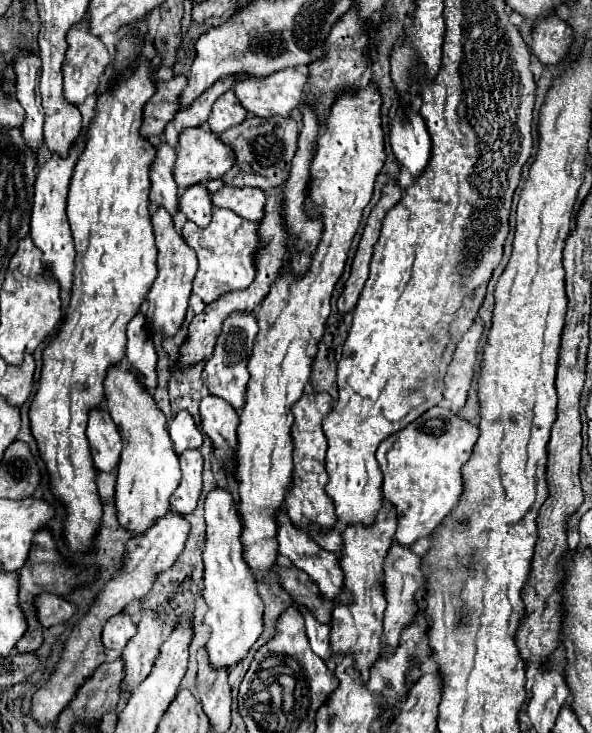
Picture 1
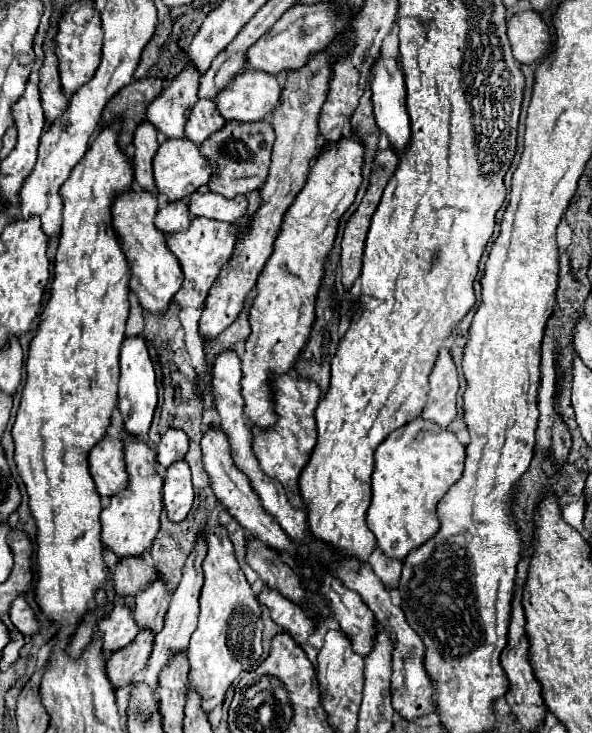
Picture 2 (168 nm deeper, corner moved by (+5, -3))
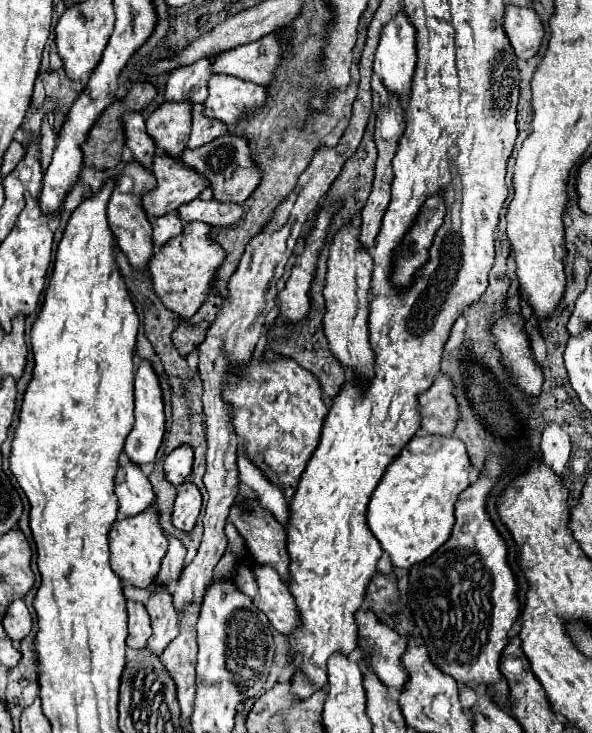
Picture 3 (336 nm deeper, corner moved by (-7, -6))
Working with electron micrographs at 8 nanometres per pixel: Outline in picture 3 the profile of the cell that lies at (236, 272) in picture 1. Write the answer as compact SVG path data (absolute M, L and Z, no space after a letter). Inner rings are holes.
M204 222L186 224L184 232L158 248L148 262L152 290L162 300L162 304L182 320L188 320L196 314L204 302L204 296L208 296L212 290L212 276L216 276L218 264L224 260L224 250L218 244L212 244L208 236L210 228L212 226Z

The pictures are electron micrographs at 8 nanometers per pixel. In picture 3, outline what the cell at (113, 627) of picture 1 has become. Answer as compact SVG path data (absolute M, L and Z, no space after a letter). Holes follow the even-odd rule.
M126 602L126 612L128 612L128 638L126 646L128 648L146 648L148 636L152 636L150 628L150 618L146 608L140 602Z

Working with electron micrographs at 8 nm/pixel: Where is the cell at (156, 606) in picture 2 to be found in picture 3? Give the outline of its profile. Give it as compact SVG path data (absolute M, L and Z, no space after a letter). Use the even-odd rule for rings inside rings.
M166 534L166 538L168 538L168 552L166 552L160 572L156 576L158 584L174 584L180 578L180 572L184 566L184 556L186 556L186 550L182 548L182 542L178 538L174 538L170 534Z

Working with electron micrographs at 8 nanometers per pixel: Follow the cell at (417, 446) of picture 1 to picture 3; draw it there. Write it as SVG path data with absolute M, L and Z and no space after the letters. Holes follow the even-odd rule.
M418 432L402 450L398 460L392 466L388 466L384 478L380 480L368 504L368 526L396 568L410 570L410 566L426 560L450 538L454 526L454 504L460 492L468 488L468 472L470 472L470 460L462 440L454 436L446 438L422 432Z

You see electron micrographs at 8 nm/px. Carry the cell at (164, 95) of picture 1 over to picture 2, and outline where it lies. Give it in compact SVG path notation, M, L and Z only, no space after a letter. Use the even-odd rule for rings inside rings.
M148 77L126 85L124 89L120 89L120 93L116 93L116 97L112 97L112 101L108 101L104 109L104 123L110 123L110 119L124 119L118 137L122 151L132 151L136 127L146 121L146 109L160 93L162 81L158 77Z

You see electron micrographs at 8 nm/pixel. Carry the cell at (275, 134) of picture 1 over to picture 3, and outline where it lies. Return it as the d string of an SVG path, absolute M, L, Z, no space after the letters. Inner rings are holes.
M220 136L216 140L212 140L210 144L204 144L200 148L194 150L184 150L180 154L180 162L188 168L192 168L194 172L202 174L212 188L212 196L218 202L236 202L242 204L250 194L252 188L256 188L256 184L260 182L260 172L256 172L256 168L252 168L252 160L250 160L250 152L248 152L248 144L244 144L244 140L240 140L238 136Z

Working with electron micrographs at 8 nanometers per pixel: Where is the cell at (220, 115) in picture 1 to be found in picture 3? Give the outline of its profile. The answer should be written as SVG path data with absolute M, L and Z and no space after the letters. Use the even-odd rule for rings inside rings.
M194 104L192 106L192 132L186 142L186 148L204 146L212 142L214 138L224 136L226 132L228 132L226 124L222 124L220 120L208 120L206 116L202 116L202 104Z

